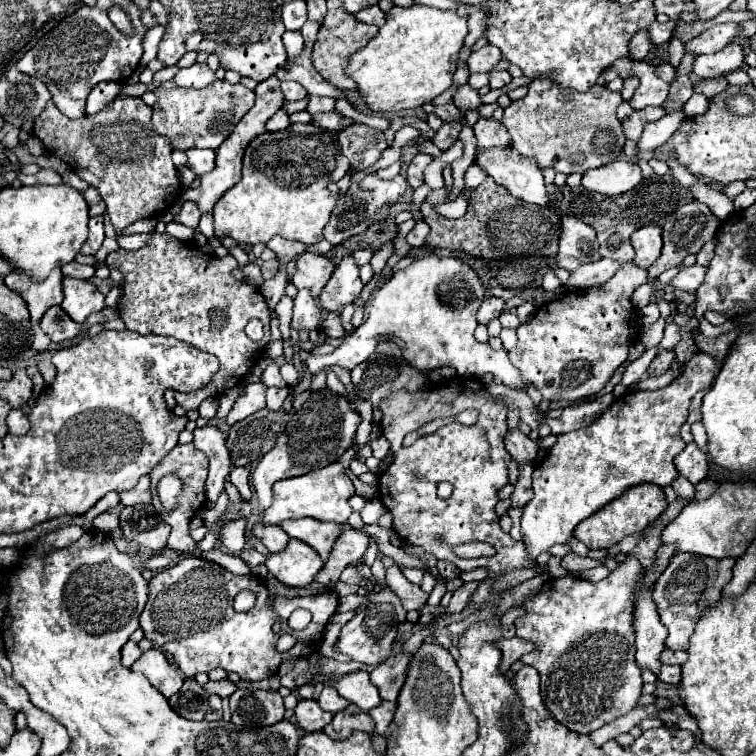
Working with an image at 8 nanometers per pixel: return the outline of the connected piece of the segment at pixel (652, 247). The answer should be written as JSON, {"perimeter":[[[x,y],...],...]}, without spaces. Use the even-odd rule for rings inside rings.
{"perimeter":[[[644,226],[632,234],[632,246],[636,250],[634,264],[650,268],[662,250],[662,230],[658,226]]]}

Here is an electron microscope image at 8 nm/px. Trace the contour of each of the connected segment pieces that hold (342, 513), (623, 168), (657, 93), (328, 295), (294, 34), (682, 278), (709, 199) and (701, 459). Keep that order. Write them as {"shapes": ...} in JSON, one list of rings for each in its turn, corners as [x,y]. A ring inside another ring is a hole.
{"shapes":[[[[334,462],[334,464],[328,464],[328,466],[320,468],[320,470],[308,472],[304,476],[296,476],[296,478],[276,482],[274,484],[274,502],[264,512],[262,524],[272,526],[272,524],[278,524],[278,522],[282,522],[286,518],[302,518],[302,516],[316,518],[320,522],[344,524],[348,520],[348,516],[352,514],[352,508],[348,504],[348,500],[352,496],[354,496],[352,480],[344,472],[344,466],[340,462]]],[[[614,160],[606,166],[588,170],[582,176],[582,186],[592,192],[600,192],[606,196],[616,196],[632,190],[642,182],[642,170],[636,162],[630,160]]],[[[618,58],[612,66],[610,66],[612,70],[616,70],[616,72],[628,72],[630,76],[638,76],[640,78],[640,86],[638,86],[638,90],[634,92],[634,96],[632,96],[632,108],[646,108],[646,106],[662,106],[664,104],[664,100],[668,98],[668,90],[670,90],[670,84],[668,82],[664,82],[658,74],[656,74],[656,68],[650,64],[650,62],[634,62],[634,60],[630,60],[630,58]]],[[[352,256],[342,258],[342,262],[332,272],[332,278],[328,280],[328,284],[318,296],[322,308],[330,312],[342,312],[344,304],[354,302],[364,288],[358,272],[360,272],[360,266],[354,262]]],[[[285,31],[282,36],[286,52],[288,52],[288,60],[296,60],[302,54],[304,48],[304,40],[300,36],[300,31]]],[[[694,264],[690,268],[680,268],[680,272],[670,280],[670,286],[684,290],[684,292],[694,292],[702,284],[704,274],[706,274],[706,268],[698,266],[698,264]]],[[[704,182],[696,184],[696,186],[692,188],[692,194],[696,196],[696,200],[704,202],[704,204],[712,210],[712,214],[714,214],[716,218],[720,218],[720,220],[728,218],[728,216],[734,212],[734,204],[732,204],[732,200],[730,200],[726,194],[714,192],[714,190],[708,188]]],[[[694,442],[686,444],[686,448],[674,458],[674,464],[680,476],[690,480],[692,484],[698,484],[706,478],[706,472],[708,472],[706,454]]]]}

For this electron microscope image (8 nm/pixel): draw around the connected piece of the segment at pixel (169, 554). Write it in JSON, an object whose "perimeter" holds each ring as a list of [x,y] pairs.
{"perimeter":[[[164,550],[162,554],[158,554],[156,558],[152,556],[152,558],[148,558],[148,562],[146,562],[146,568],[148,570],[152,570],[152,572],[158,572],[158,570],[166,570],[166,568],[170,568],[170,566],[174,566],[174,562],[178,562],[178,552],[174,552],[174,550]]]}

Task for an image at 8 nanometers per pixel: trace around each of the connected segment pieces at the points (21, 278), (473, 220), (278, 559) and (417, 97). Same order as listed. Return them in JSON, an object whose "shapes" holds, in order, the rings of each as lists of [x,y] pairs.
{"shapes":[[[[54,268],[46,280],[42,282],[34,282],[28,274],[22,274],[22,272],[14,272],[14,274],[8,274],[4,278],[6,286],[10,290],[16,290],[22,294],[22,298],[26,300],[28,304],[28,310],[30,310],[30,322],[32,322],[32,330],[34,331],[34,341],[31,348],[39,352],[45,351],[48,348],[48,338],[46,334],[42,334],[38,322],[42,318],[42,314],[54,306],[54,304],[60,304],[62,298],[64,298],[64,292],[62,292],[62,270],[60,268]]],[[[490,176],[470,192],[468,210],[458,220],[448,220],[434,210],[434,204],[424,202],[420,214],[430,226],[430,234],[422,248],[412,248],[406,256],[420,258],[426,252],[436,248],[448,248],[466,252],[474,258],[484,260],[502,260],[508,256],[556,256],[558,238],[560,238],[560,216],[536,204],[526,204],[520,198],[514,198],[506,188],[496,184]]],[[[290,540],[284,552],[272,554],[266,560],[266,566],[272,576],[288,586],[308,586],[316,574],[322,570],[324,562],[310,546],[304,542]]],[[[418,4],[410,8],[392,6],[386,12],[384,26],[352,56],[346,72],[358,84],[358,92],[364,96],[366,104],[376,112],[420,108],[450,88],[466,34],[468,16],[458,16],[456,10],[426,8]]]]}

